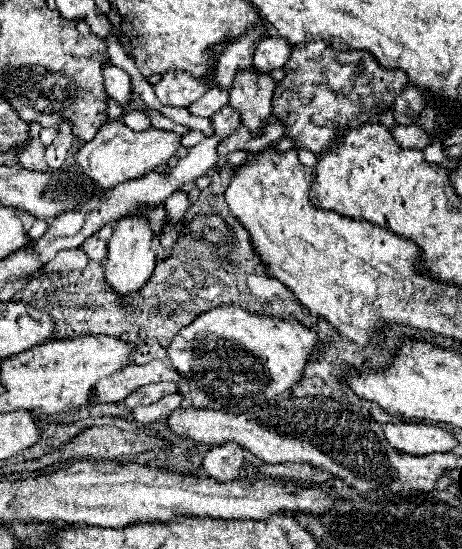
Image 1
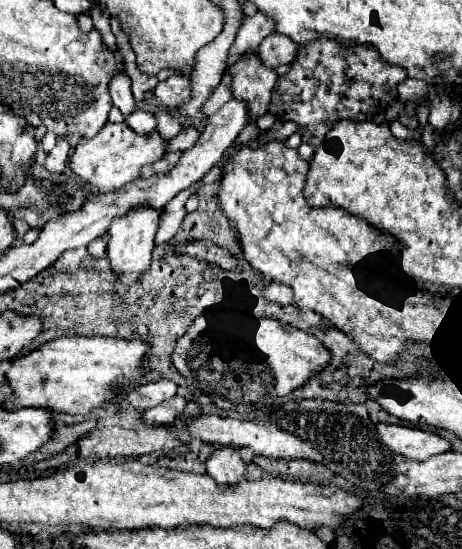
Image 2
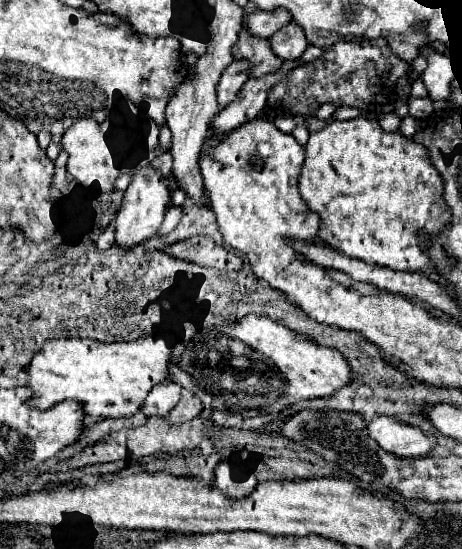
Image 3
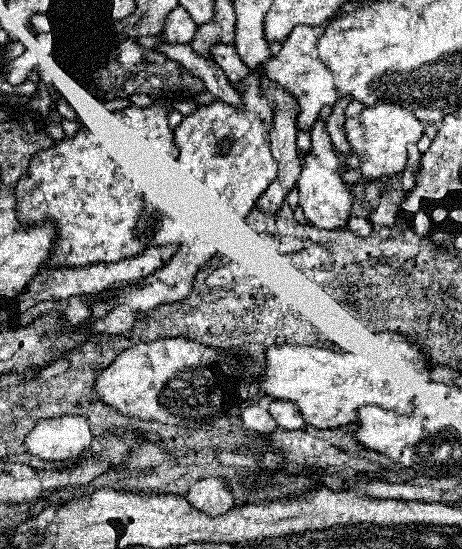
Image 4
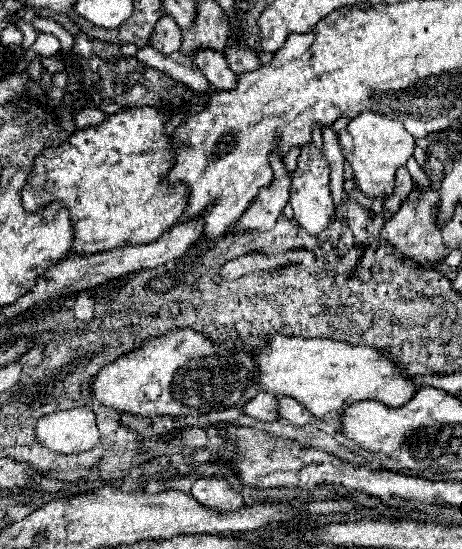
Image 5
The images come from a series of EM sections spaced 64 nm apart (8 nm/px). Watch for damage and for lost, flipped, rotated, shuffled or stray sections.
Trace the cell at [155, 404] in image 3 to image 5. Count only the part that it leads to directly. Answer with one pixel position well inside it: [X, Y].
[289, 410]

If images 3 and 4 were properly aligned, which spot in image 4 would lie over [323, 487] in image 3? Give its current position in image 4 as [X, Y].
[130, 496]

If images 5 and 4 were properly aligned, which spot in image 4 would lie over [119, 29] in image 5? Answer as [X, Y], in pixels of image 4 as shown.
[127, 21]

